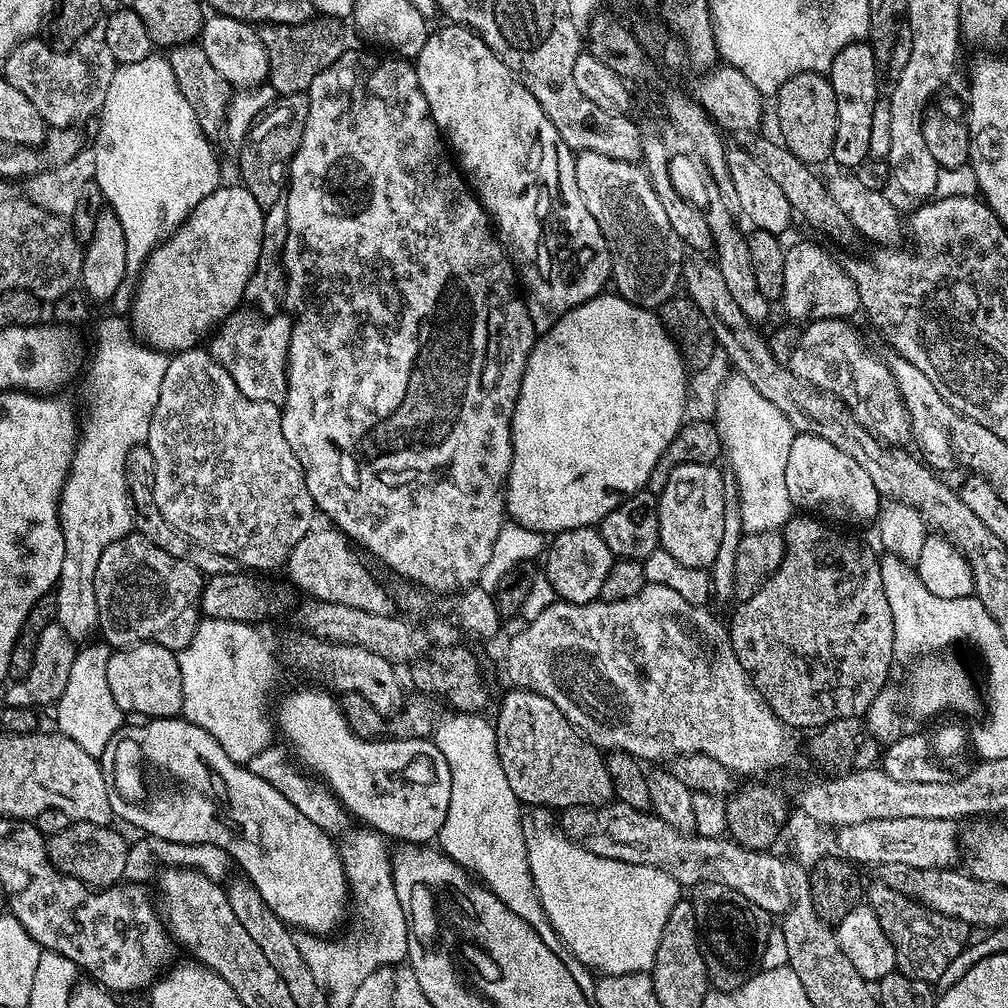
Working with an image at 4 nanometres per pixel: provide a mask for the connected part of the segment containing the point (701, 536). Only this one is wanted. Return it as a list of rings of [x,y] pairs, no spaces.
[[[680,464],[670,474],[666,486],[658,494],[658,534],[660,548],[668,551],[682,565],[711,569],[722,539],[723,480],[725,473],[716,464]]]

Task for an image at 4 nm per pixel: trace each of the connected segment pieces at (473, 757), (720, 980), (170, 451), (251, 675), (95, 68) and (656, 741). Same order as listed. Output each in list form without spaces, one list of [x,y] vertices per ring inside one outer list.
[[[446,713],[437,719],[432,741],[450,768],[450,805],[436,842],[444,855],[469,873],[477,875],[508,910],[517,914],[552,950],[565,951],[550,926],[529,872],[520,800],[503,773],[498,758],[495,725],[479,713]]]
[[[702,884],[695,892],[696,922],[700,926],[704,961],[708,963],[708,983],[713,989],[734,991],[761,967],[768,935],[774,929],[773,917],[762,906],[754,906],[750,898],[725,884]]]
[[[197,346],[190,350],[175,353],[168,361],[165,377],[162,378],[162,391],[158,396],[160,408],[154,406],[154,418],[150,418],[150,434],[146,441],[150,454],[154,454],[154,498],[159,513],[173,531],[179,533],[187,541],[194,543],[197,547],[208,548],[212,552],[226,554],[239,567],[259,572],[258,570],[272,570],[278,566],[283,567],[288,560],[290,551],[312,531],[315,522],[314,514],[317,513],[313,495],[306,486],[305,472],[302,464],[290,449],[286,436],[282,431],[281,409],[279,405],[268,402],[258,402],[246,398],[234,383],[228,371],[207,349]]]
[[[201,619],[199,626],[196,627],[194,638],[190,642],[190,646],[183,648],[178,653],[180,662],[180,673],[182,674],[182,692],[184,694],[184,710],[183,719],[189,720],[194,726],[202,726],[202,730],[206,730],[206,734],[210,734],[218,742],[218,746],[222,746],[222,750],[226,750],[226,754],[230,754],[230,758],[234,758],[234,762],[247,765],[250,758],[254,758],[256,754],[260,754],[267,748],[273,747],[272,732],[274,736],[274,720],[270,715],[270,704],[268,708],[268,695],[272,692],[272,687],[276,684],[276,660],[272,657],[272,648],[264,641],[264,636],[259,632],[255,623],[243,624],[237,620],[209,620]]]
[[[94,26],[79,42],[73,46],[76,52],[69,50],[72,56],[65,52],[55,52],[43,39],[33,38],[23,40],[6,60],[6,66],[2,70],[3,79],[10,82],[10,86],[18,86],[30,102],[34,102],[34,110],[42,114],[45,125],[52,128],[76,128],[83,120],[88,120],[97,115],[106,102],[106,90],[110,90],[110,78],[114,78],[114,70],[118,66],[114,54],[110,54],[110,46],[106,46],[106,28]]]
[[[649,583],[644,585],[641,592],[634,594],[634,598],[626,598],[618,602],[598,599],[591,600],[589,604],[554,603],[548,609],[543,610],[538,618],[528,621],[526,630],[522,631],[522,634],[513,636],[507,641],[506,663],[508,662],[508,668],[512,671],[513,681],[511,683],[517,688],[523,688],[525,692],[537,692],[550,698],[550,702],[554,702],[554,706],[558,706],[558,710],[562,710],[564,717],[591,744],[601,750],[628,752],[641,762],[649,762],[648,760],[668,762],[675,757],[694,754],[709,755],[710,758],[716,758],[718,762],[722,762],[722,765],[737,777],[767,777],[764,776],[767,772],[776,772],[779,768],[784,768],[787,764],[795,762],[796,740],[792,737],[795,735],[773,714],[767,702],[752,687],[748,671],[741,666],[734,654],[727,627],[723,623],[720,625],[707,610],[708,608],[704,606],[691,605],[677,591],[670,590],[667,586]]]

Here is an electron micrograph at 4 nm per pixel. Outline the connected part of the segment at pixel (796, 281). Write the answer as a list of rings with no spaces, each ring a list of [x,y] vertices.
[[[796,244],[789,247],[784,254],[784,295],[782,305],[789,321],[809,322],[820,319],[852,318],[855,312],[861,311],[860,295],[857,283],[852,279],[849,269],[844,268],[824,248],[816,244]]]

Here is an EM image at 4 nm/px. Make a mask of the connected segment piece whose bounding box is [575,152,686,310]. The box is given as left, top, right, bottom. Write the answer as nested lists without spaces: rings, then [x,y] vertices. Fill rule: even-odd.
[[[581,152],[575,157],[576,185],[586,202],[586,210],[594,214],[598,226],[608,243],[612,255],[611,283],[616,283],[615,291],[637,304],[639,308],[659,309],[661,304],[677,295],[682,284],[682,269],[686,259],[686,249],[678,234],[674,234],[674,226],[670,226],[670,218],[666,218],[665,201],[660,200],[654,185],[639,167],[639,163],[618,158],[606,158],[606,154]]]

